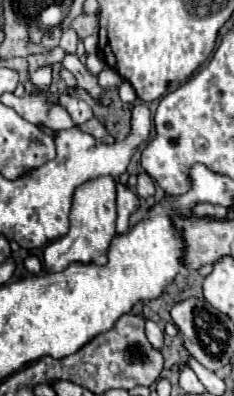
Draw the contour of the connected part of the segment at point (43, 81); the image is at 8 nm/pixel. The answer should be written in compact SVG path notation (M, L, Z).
M48 64L48 66L38 68L30 78L32 78L32 82L34 82L40 90L48 90L48 86L50 86L50 82L52 82L52 66Z

